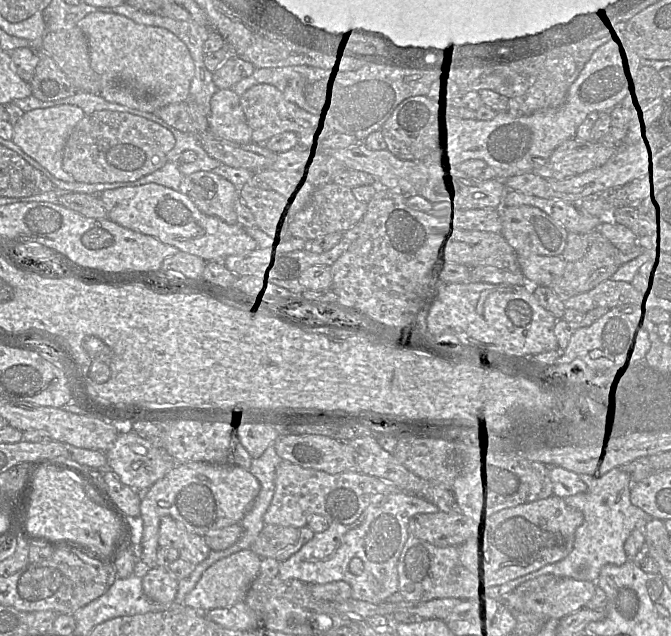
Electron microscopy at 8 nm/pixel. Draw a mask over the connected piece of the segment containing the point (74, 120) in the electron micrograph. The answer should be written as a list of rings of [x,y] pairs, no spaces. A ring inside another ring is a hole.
[[[71,104],[25,112],[14,124],[12,141],[28,156],[47,169],[55,178],[72,183],[75,181],[73,176],[63,169],[64,148],[71,132],[85,115],[80,107]]]

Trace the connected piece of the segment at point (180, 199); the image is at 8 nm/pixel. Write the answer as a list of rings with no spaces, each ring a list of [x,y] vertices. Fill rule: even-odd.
[[[156,183],[139,186],[126,186],[103,191],[100,199],[107,210],[108,219],[133,231],[153,236],[165,244],[180,251],[196,255],[207,261],[223,261],[224,258],[236,254],[244,254],[258,248],[258,243],[240,224],[228,224],[215,216],[201,212],[185,194]]]

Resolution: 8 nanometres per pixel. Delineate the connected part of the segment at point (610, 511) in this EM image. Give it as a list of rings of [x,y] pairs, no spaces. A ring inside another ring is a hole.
[[[620,471],[611,475],[609,477],[601,477],[596,474],[578,474],[581,480],[587,485],[586,492],[579,493],[573,496],[564,498],[566,503],[572,508],[580,510],[584,515],[584,522],[576,530],[574,547],[572,552],[564,560],[559,562],[549,564],[536,572],[521,576],[514,580],[511,580],[505,584],[495,586],[492,589],[479,589],[479,590],[492,590],[500,596],[506,596],[508,593],[514,591],[519,585],[523,584],[526,581],[533,580],[537,577],[551,574],[557,577],[570,577],[576,580],[581,581],[590,581],[596,582],[600,571],[603,566],[607,564],[614,564],[616,566],[621,566],[626,563],[628,560],[637,560],[629,559],[624,551],[624,543],[627,538],[630,536],[631,532],[636,528],[636,526],[645,525],[653,519],[642,509],[634,506],[630,501],[630,491],[632,488],[632,478],[629,473],[626,471]]]

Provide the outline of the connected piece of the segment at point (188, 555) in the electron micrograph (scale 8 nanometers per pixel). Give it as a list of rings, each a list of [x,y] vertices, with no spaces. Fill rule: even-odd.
[[[169,515],[162,517],[160,521],[159,546],[177,549],[180,558],[195,566],[204,561],[211,552],[202,536],[188,532]]]

